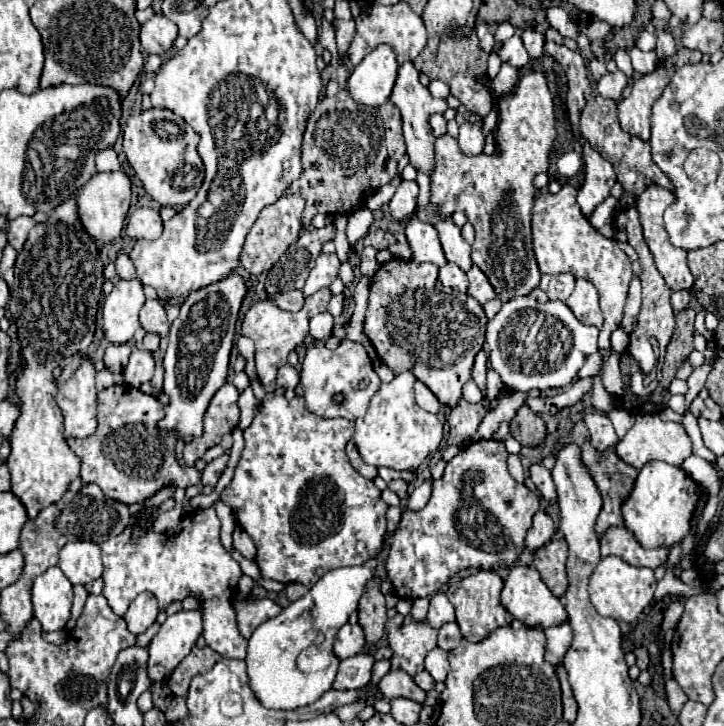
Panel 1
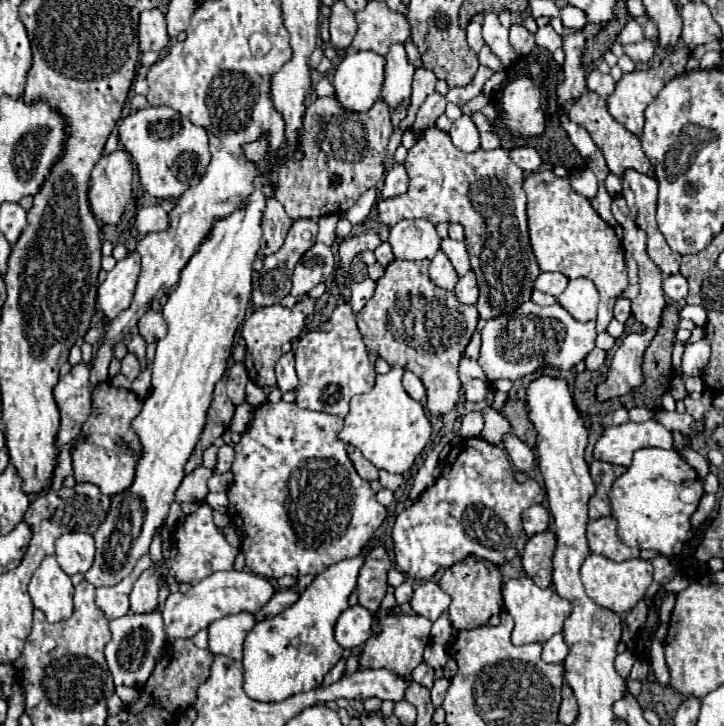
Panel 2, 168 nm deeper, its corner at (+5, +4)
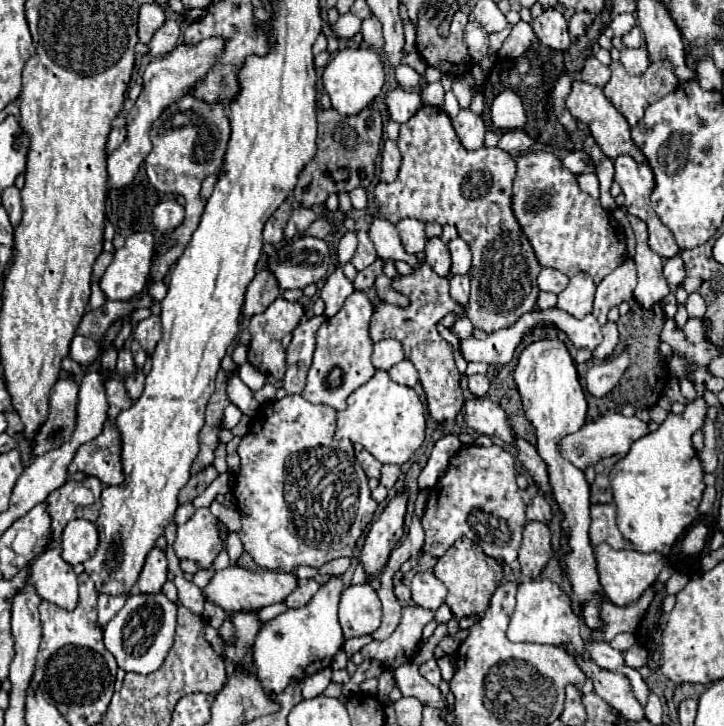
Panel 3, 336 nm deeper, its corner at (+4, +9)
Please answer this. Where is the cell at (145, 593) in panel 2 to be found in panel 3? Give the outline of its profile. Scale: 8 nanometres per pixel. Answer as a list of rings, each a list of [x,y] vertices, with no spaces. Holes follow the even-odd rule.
[[[152,548],[150,554],[146,556],[146,564],[136,586],[142,594],[156,594],[162,590],[162,584],[166,582],[166,574],[168,574],[168,562],[164,550]]]

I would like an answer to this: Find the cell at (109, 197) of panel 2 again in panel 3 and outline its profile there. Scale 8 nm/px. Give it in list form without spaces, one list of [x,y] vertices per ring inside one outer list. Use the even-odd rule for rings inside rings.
[[[206,38],[198,44],[184,44],[182,42],[168,56],[164,56],[160,60],[152,60],[148,64],[148,68],[144,70],[144,76],[142,76],[142,92],[140,92],[138,100],[134,102],[134,108],[126,116],[128,136],[118,150],[108,154],[108,174],[110,174],[110,184],[114,188],[124,188],[134,180],[140,164],[152,150],[152,142],[150,142],[152,124],[160,118],[160,114],[170,104],[174,104],[178,98],[188,94],[196,86],[196,82],[206,76],[206,72],[222,56],[224,44],[226,44],[224,38]]]

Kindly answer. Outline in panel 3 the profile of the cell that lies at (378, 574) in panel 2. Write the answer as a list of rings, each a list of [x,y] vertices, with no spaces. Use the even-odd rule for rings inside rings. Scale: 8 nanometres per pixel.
[[[398,490],[394,498],[390,498],[388,506],[382,510],[380,518],[376,518],[372,522],[372,528],[366,536],[366,542],[364,542],[364,548],[360,552],[360,562],[364,564],[366,568],[366,574],[380,574],[384,564],[388,562],[388,556],[390,552],[398,546],[402,534],[404,534],[404,516],[406,516],[406,502],[408,502],[408,490]]]

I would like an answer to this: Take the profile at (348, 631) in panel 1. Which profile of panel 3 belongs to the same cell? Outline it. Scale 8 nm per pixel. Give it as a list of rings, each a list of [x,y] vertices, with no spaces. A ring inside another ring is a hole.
[[[370,584],[348,586],[340,598],[340,626],[344,638],[372,634],[380,626],[382,604]]]

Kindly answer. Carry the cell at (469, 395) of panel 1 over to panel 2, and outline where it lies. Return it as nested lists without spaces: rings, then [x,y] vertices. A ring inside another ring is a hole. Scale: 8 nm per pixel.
[[[473,379],[473,381],[469,381],[467,385],[465,385],[465,399],[467,401],[483,401],[485,399],[485,395],[487,395],[487,383],[485,381],[481,381],[481,379]]]

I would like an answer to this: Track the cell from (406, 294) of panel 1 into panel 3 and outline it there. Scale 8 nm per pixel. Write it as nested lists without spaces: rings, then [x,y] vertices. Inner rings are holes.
[[[426,262],[420,268],[416,268],[414,274],[400,276],[398,280],[392,280],[392,286],[410,298],[410,306],[396,308],[386,302],[380,302],[376,306],[372,322],[370,322],[370,336],[374,342],[384,340],[384,338],[396,338],[404,346],[406,358],[418,370],[418,378],[426,392],[426,402],[428,402],[432,420],[452,424],[456,420],[456,414],[464,406],[464,396],[460,390],[460,372],[454,364],[452,346],[438,334],[436,324],[448,312],[456,312],[456,316],[460,318],[464,314],[464,308],[450,298],[448,278],[434,274],[434,270],[430,270],[430,266]]]

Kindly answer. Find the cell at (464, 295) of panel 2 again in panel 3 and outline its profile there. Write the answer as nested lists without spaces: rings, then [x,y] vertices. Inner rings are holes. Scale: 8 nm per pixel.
[[[450,276],[450,296],[460,304],[466,306],[468,296],[470,296],[470,278],[464,276]]]

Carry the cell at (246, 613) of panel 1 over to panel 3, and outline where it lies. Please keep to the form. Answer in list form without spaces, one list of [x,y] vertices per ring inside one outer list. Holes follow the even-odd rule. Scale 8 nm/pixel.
[[[306,580],[302,582],[288,598],[286,598],[286,604],[290,608],[298,608],[298,606],[306,606],[306,602],[310,602],[310,598],[318,592],[318,582],[316,580]]]

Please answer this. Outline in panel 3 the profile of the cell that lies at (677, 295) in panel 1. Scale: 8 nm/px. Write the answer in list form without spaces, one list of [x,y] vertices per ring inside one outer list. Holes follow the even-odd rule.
[[[674,256],[674,258],[666,258],[664,260],[664,278],[672,284],[672,286],[678,286],[682,284],[686,272],[684,272],[684,262],[680,256]]]

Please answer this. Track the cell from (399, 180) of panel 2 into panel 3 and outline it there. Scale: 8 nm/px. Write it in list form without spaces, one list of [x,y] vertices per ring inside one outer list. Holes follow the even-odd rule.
[[[386,140],[384,142],[384,150],[382,150],[382,164],[380,164],[380,180],[382,182],[394,182],[398,176],[402,164],[402,156],[398,152],[398,146],[394,140]]]

